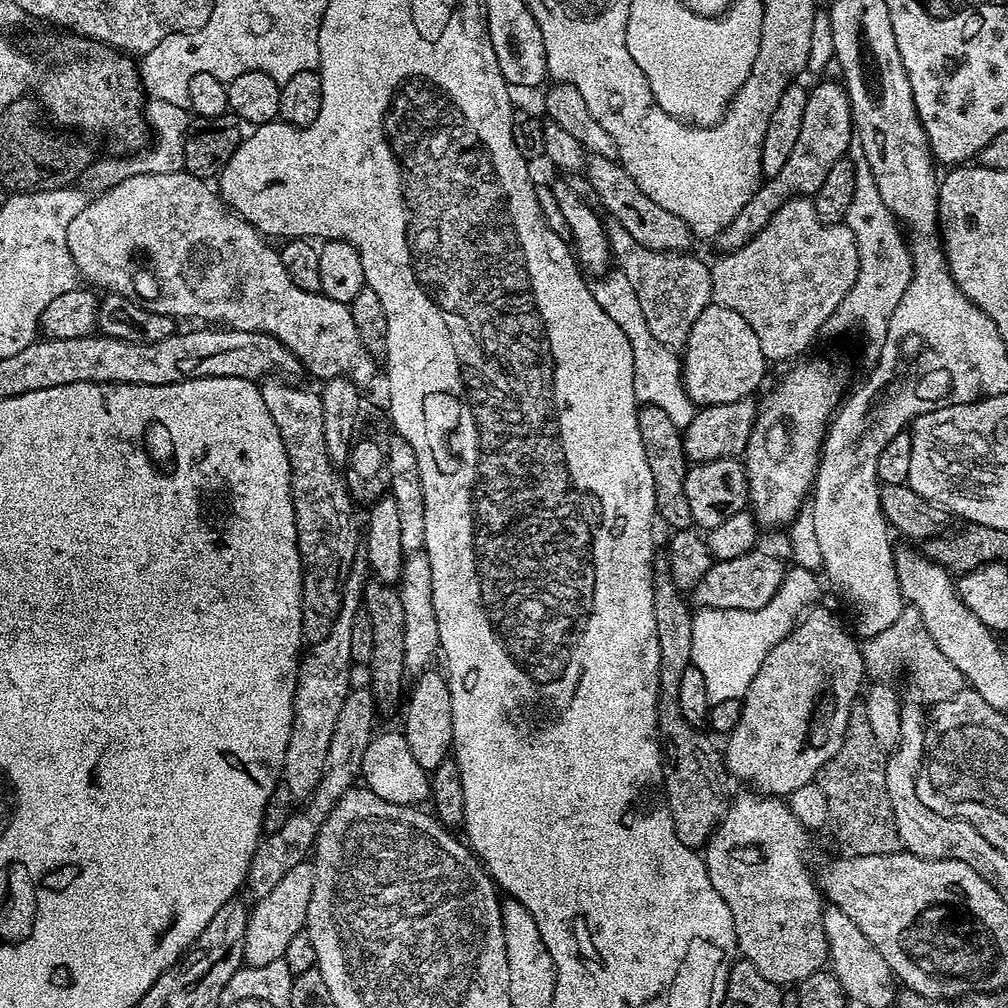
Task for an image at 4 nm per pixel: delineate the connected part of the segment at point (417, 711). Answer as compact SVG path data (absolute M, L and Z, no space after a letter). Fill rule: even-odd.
M425 670L415 677L416 685L407 693L408 705L404 708L402 739L410 746L414 762L423 772L431 774L444 760L449 759L452 747L452 699L448 677L443 671Z

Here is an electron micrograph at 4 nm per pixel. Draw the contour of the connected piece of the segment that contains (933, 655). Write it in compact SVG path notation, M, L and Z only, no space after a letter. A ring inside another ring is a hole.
M905 606L898 615L898 620L876 637L865 639L862 644L864 654L864 671L873 681L884 682L895 672L905 668L908 680L917 692L919 703L924 706L941 704L946 698L954 698L954 694L965 691L966 681L962 670L938 650L938 642L930 638L930 630L922 622L922 614L911 606Z

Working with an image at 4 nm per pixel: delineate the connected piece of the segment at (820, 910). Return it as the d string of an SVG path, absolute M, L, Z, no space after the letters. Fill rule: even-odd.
M755 791L752 792L738 797L737 800L735 797L734 803L725 812L723 820L720 821L706 845L706 851L703 853L704 865L708 867L710 882L714 886L714 890L718 890L718 894L722 894L722 902L726 902L726 906L730 906L730 914L734 918L734 934L736 935L736 947L739 955L743 959L749 960L758 970L758 974L762 974L762 978L766 978L771 984L795 986L801 980L810 978L810 974L821 971L829 963L828 939L824 933L824 910L826 904L822 899L822 893L817 881L814 879L813 873L812 876L808 873L808 864L804 861L804 855L808 852L809 833L798 822L798 818L794 818L794 814L788 809L788 805L783 799L757 794Z

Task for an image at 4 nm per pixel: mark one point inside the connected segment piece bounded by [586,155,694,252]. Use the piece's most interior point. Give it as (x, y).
(657, 229)

